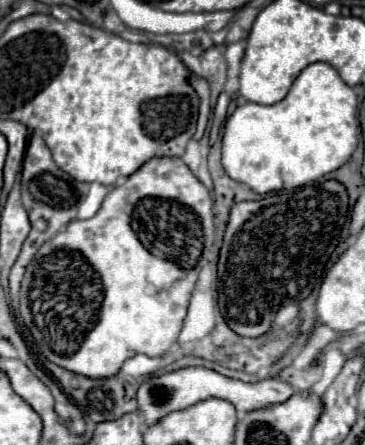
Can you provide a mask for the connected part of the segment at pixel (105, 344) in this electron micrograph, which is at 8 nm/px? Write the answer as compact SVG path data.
M153 158L125 184L115 186L93 218L69 222L63 232L37 250L21 282L21 318L51 362L89 378L117 374L121 364L139 352L161 356L177 342L189 296L207 262L205 236L213 236L209 190L179 158Z

